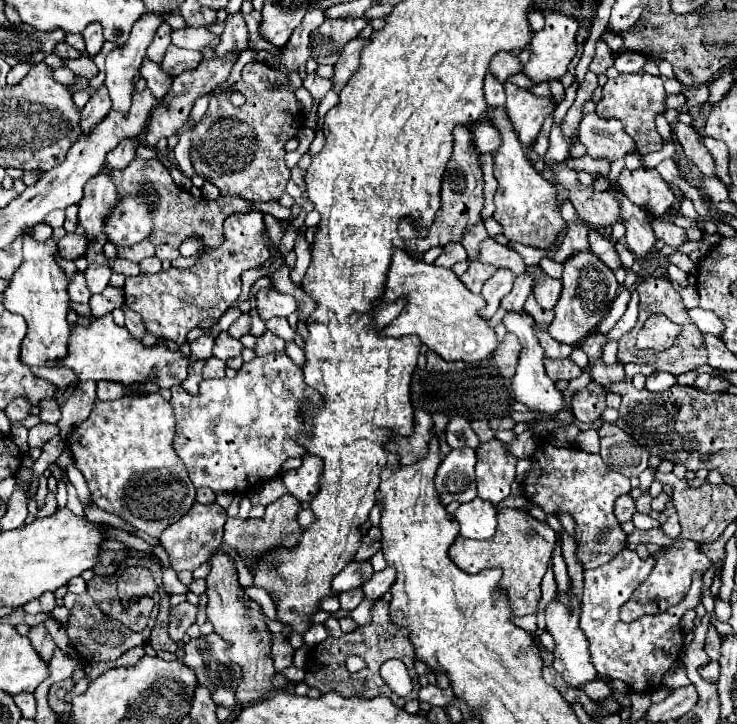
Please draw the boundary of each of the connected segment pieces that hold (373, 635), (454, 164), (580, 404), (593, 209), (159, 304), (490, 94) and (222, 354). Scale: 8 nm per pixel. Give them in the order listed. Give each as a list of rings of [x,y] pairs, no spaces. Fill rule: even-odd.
[[[383,599],[377,601],[373,605],[371,613],[373,613],[373,623],[371,625],[363,625],[357,631],[347,633],[347,635],[343,635],[339,639],[327,637],[323,643],[319,643],[317,647],[313,647],[313,651],[311,651],[311,667],[307,669],[305,683],[309,687],[319,689],[321,693],[337,691],[343,697],[361,695],[361,697],[369,697],[371,699],[371,697],[377,697],[377,695],[387,695],[397,707],[403,707],[409,699],[417,699],[417,691],[419,691],[419,679],[417,679],[417,673],[415,673],[415,667],[413,667],[413,663],[415,663],[415,647],[411,647],[411,641],[409,641],[407,631],[403,631],[403,627],[395,627],[391,623],[389,603],[387,601],[383,601]],[[349,655],[359,655],[365,661],[365,669],[361,669],[359,673],[349,673],[347,667],[345,667],[345,659]],[[387,659],[401,659],[407,665],[409,675],[413,679],[413,691],[407,697],[395,695],[385,685],[385,681],[381,679],[379,669],[381,669],[381,665]]]
[[[455,125],[453,129],[453,155],[451,161],[447,163],[445,175],[443,175],[443,187],[441,187],[441,209],[435,215],[435,221],[429,229],[427,237],[419,237],[415,227],[411,223],[401,221],[399,225],[399,235],[407,241],[407,247],[413,251],[425,253],[427,249],[435,245],[445,245],[449,241],[461,241],[463,231],[467,225],[477,225],[481,223],[481,209],[483,209],[483,173],[479,167],[479,157],[471,147],[471,133],[465,125]]]
[[[589,383],[583,391],[579,391],[571,403],[573,415],[577,417],[577,421],[593,423],[595,419],[599,419],[607,407],[605,397],[607,397],[607,391],[603,391],[603,387],[597,383]]]
[[[565,163],[559,167],[545,167],[543,177],[549,179],[551,175],[557,177],[559,187],[569,189],[569,201],[577,209],[579,217],[591,227],[591,229],[601,229],[601,227],[611,227],[613,223],[621,223],[621,211],[619,211],[619,201],[615,191],[605,189],[605,191],[595,191],[595,187],[581,187],[577,171],[569,169]]]
[[[233,213],[225,221],[225,243],[201,257],[191,269],[167,269],[155,275],[125,279],[125,305],[141,315],[149,333],[173,339],[183,345],[189,329],[205,319],[217,321],[241,295],[241,273],[249,267],[263,265],[271,253],[263,241],[263,213]]]
[[[489,71],[485,75],[485,101],[489,103],[489,107],[501,107],[505,103],[503,83],[495,81],[495,75],[491,75]]]
[[[221,331],[221,333],[217,335],[217,339],[215,339],[213,355],[219,357],[219,359],[223,359],[223,361],[227,361],[227,359],[231,359],[231,357],[241,355],[241,349],[243,349],[243,345],[241,345],[239,339],[233,339],[227,331]]]

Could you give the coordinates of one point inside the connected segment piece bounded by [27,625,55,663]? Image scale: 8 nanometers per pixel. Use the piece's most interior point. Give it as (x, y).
(40, 639)

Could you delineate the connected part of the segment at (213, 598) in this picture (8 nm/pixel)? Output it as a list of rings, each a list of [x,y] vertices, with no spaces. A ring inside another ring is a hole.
[[[215,553],[211,559],[211,573],[207,577],[207,619],[213,623],[215,633],[223,637],[229,643],[227,655],[233,663],[237,663],[243,669],[243,679],[235,691],[235,701],[239,705],[255,703],[265,699],[273,691],[273,661],[271,661],[271,641],[269,641],[269,629],[265,625],[265,615],[253,599],[249,599],[237,581],[237,569],[235,563],[225,553]]]

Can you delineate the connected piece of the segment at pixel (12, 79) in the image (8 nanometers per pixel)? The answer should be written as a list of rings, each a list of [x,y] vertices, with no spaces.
[[[19,63],[19,65],[15,65],[11,71],[9,71],[9,75],[7,75],[7,83],[9,85],[13,85],[13,83],[17,83],[23,75],[27,75],[27,71],[31,69],[31,65],[29,63]]]

